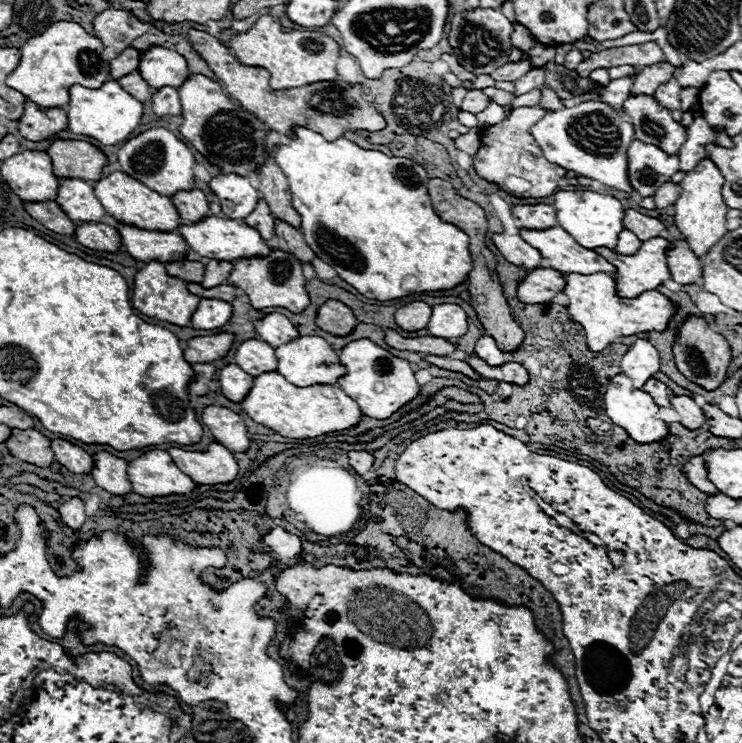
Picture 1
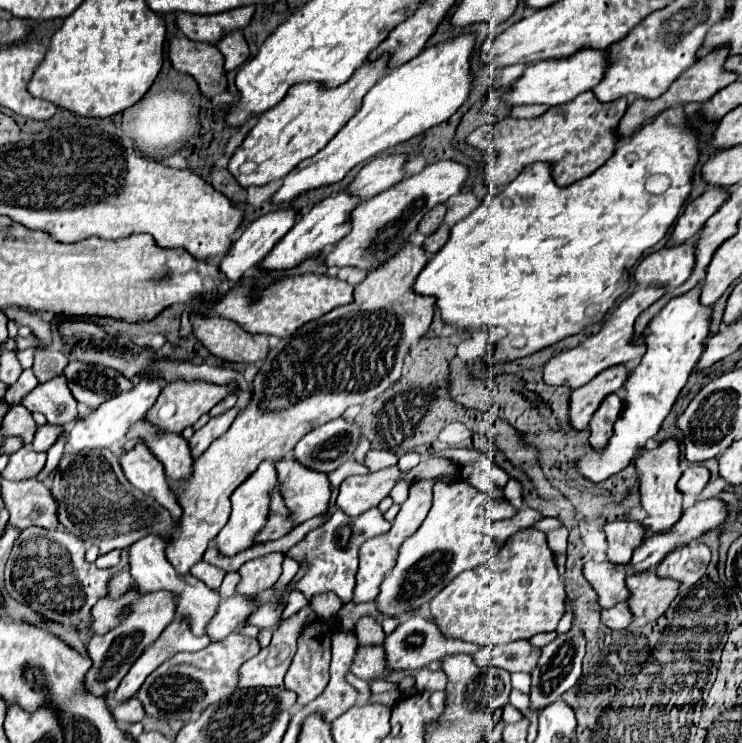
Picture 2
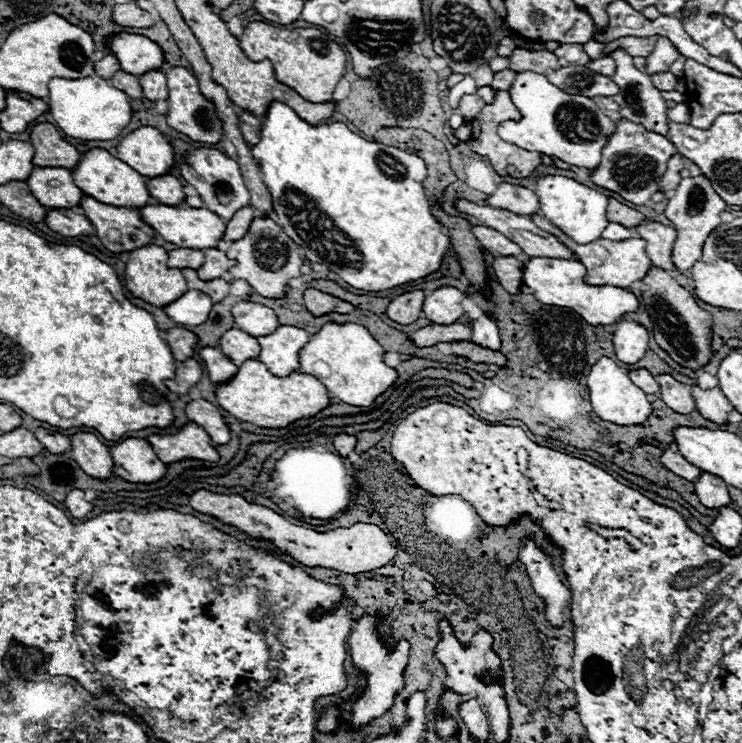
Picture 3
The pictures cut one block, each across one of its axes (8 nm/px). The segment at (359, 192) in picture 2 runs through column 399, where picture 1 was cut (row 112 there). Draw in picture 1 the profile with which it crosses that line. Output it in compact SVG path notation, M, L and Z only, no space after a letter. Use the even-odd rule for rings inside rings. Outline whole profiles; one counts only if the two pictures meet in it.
M160 88L152 94L152 110L158 116L182 116L182 104L176 88Z

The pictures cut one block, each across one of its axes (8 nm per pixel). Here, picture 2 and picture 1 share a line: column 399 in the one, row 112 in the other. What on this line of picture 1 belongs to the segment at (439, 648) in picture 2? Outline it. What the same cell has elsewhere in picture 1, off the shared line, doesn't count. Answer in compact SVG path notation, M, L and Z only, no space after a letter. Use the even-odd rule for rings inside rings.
M630 96L624 102L624 112L634 124L638 140L656 144L664 152L678 156L680 146L688 138L688 130L670 116L670 110L658 106L654 96Z

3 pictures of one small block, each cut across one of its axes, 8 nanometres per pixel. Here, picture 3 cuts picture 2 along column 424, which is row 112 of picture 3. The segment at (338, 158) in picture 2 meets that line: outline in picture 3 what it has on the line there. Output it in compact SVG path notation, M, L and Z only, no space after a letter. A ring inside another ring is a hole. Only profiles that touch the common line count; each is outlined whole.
M52 78L48 82L48 90L50 114L54 116L60 132L64 132L66 136L82 140L112 140L122 132L122 128L128 126L132 118L130 98L122 90L110 86L104 78Z

